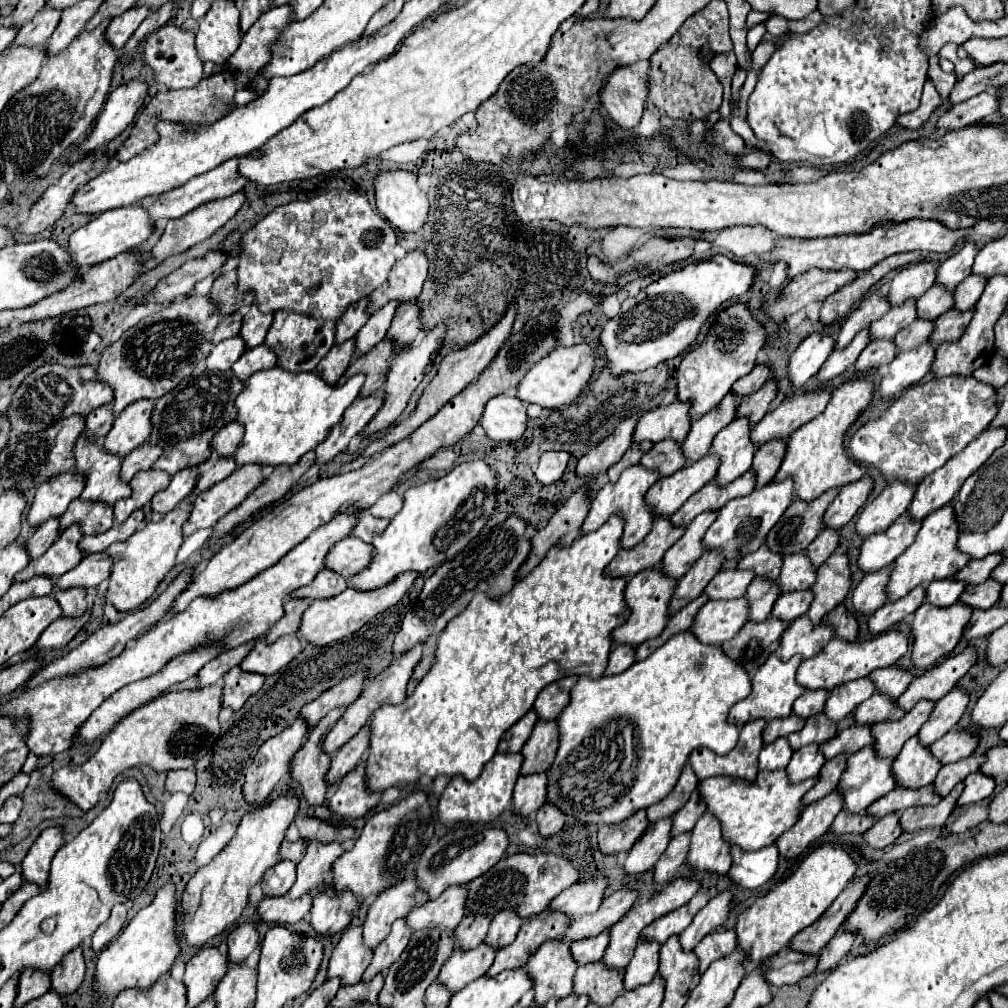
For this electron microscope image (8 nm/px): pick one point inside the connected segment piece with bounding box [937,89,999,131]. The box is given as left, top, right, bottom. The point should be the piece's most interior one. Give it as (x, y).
(981, 107)

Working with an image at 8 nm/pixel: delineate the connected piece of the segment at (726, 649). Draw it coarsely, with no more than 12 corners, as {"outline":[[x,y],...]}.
{"outline":[[749,621],[721,649],[753,675],[777,649],[787,625]]}

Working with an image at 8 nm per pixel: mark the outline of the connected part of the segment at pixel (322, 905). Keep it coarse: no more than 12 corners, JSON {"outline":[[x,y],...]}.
{"outline":[[349,891],[313,899],[309,923],[319,937],[347,929],[357,899]]}

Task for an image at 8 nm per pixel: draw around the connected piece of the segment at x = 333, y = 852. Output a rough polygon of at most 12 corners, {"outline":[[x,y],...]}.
{"outline":[[309,843],[289,899],[325,885],[341,843]]}

